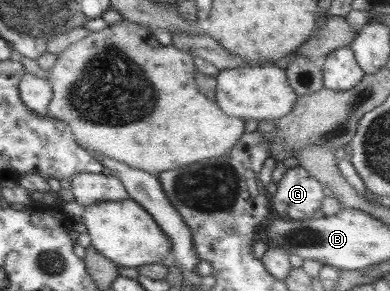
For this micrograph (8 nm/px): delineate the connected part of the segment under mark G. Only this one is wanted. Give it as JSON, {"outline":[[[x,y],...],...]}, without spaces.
{"outline":[[[302,166],[289,168],[282,179],[277,183],[276,194],[270,196],[272,209],[282,218],[291,220],[305,220],[314,215],[315,211],[321,209],[322,200],[325,198],[324,186],[317,179],[314,179]]]}

